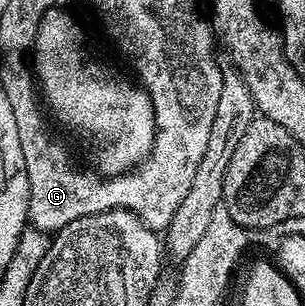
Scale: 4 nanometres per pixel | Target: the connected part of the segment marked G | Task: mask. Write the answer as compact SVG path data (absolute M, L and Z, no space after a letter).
M42 105L29 115L31 130L36 138L32 142L24 141L23 144L23 167L29 180L27 216L34 229L58 232L65 228L65 224L81 216L117 209L134 212L150 230L163 232L167 229L176 206L183 200L193 181L198 161L203 156L209 139L210 128L193 126L195 122L179 122L179 138L155 138L155 146L147 161L140 162L126 174L107 176L101 180L98 173L90 169L82 170L71 163L66 148L51 139L51 134L43 123L44 116Z

